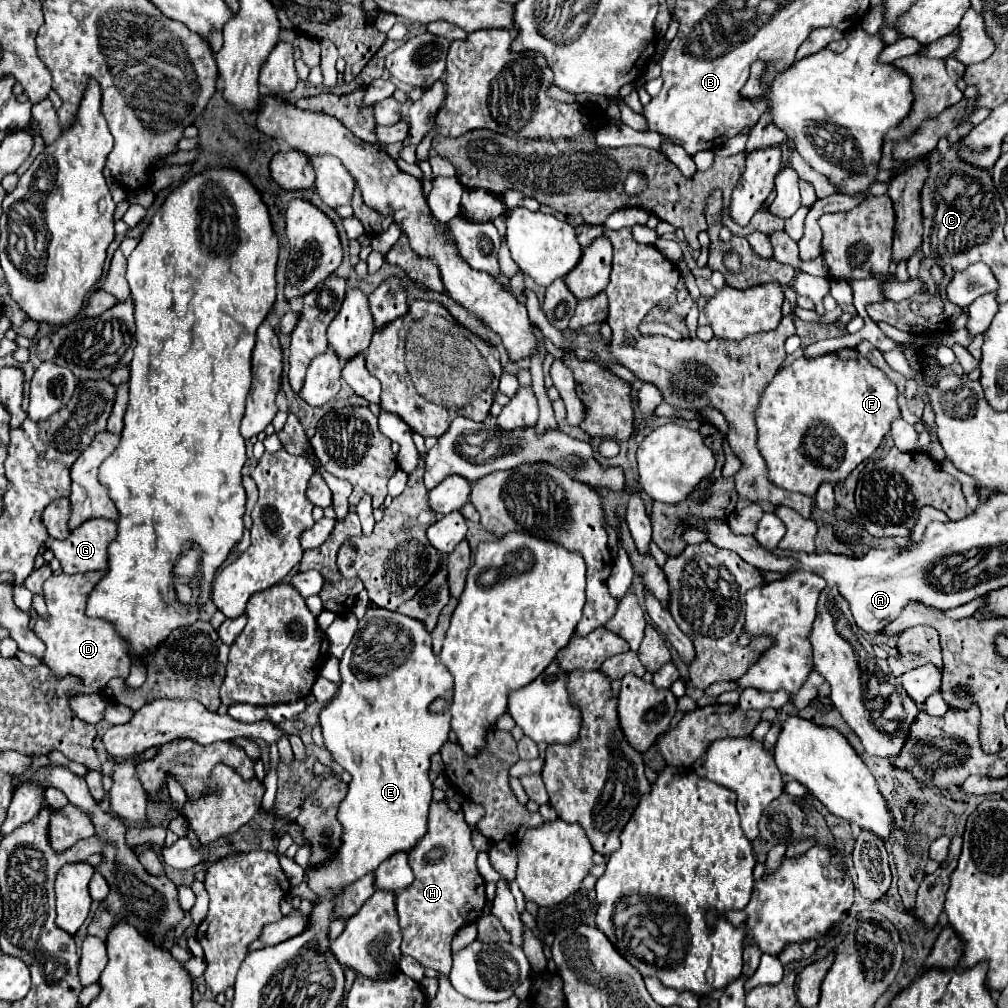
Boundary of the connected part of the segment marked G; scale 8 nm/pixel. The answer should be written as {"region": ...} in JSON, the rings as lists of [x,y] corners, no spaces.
{"region":[[[89,519],[67,539],[53,539],[49,549],[61,561],[65,573],[87,573],[107,569],[107,547],[117,535],[117,523],[111,519]]]}

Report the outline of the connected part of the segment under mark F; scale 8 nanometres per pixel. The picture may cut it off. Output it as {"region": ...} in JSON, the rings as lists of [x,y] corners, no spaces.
{"region":[[[841,349],[815,359],[799,357],[775,375],[757,407],[759,449],[769,465],[769,479],[787,491],[805,495],[815,495],[821,483],[837,485],[845,481],[861,461],[875,453],[891,423],[899,417],[895,383],[855,349]]]}

